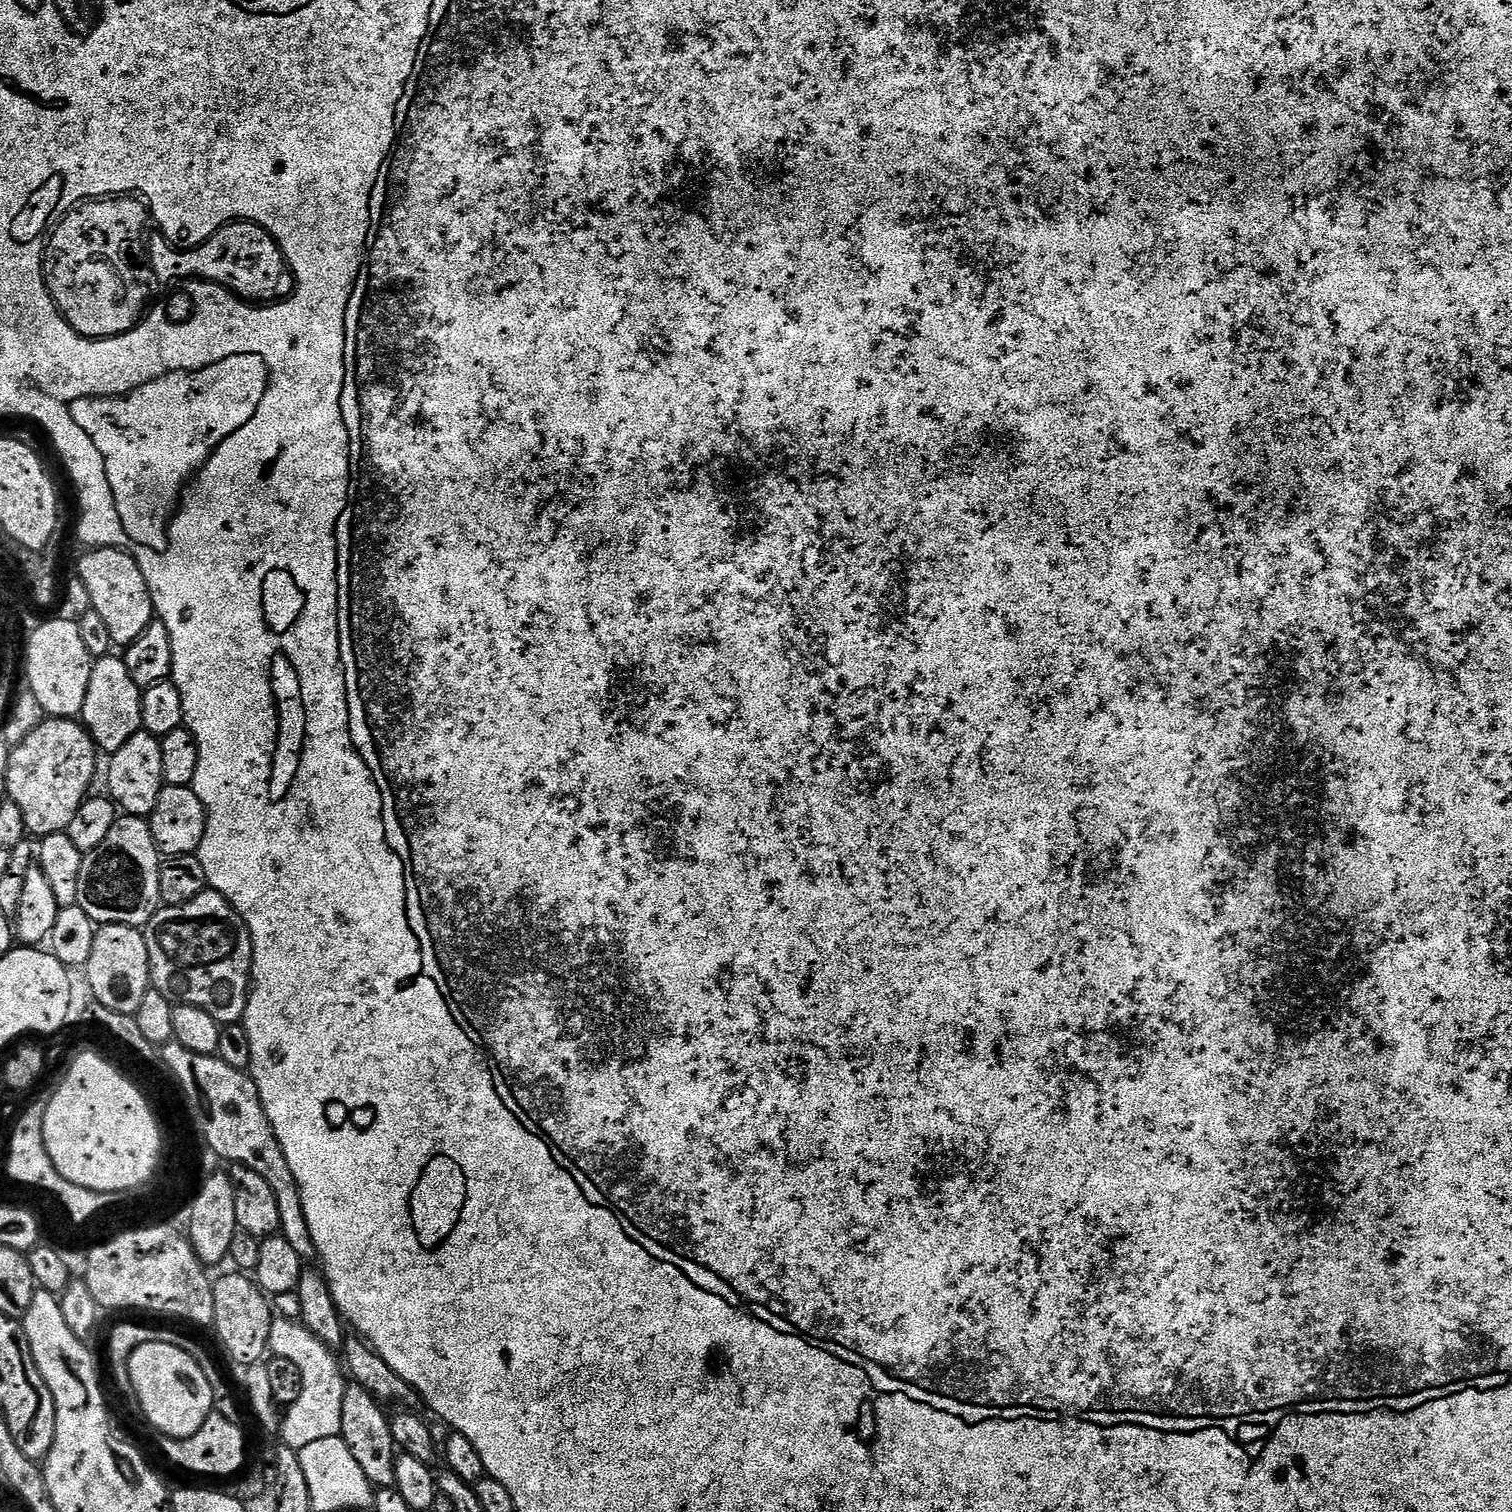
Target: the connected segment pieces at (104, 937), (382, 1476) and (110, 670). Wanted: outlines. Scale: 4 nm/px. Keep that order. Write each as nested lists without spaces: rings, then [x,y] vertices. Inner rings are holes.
[[[125,924],[99,925],[94,934],[94,950],[88,959],[86,971],[94,1001],[118,1015],[135,1017],[138,1005],[150,987],[150,958],[143,931]]]
[[[354,1382],[345,1385],[342,1402],[341,1441],[344,1440],[347,1453],[352,1457],[355,1467],[366,1474],[370,1483],[377,1489],[394,1486],[396,1445],[385,1409],[368,1391]]]
[[[109,654],[99,657],[92,665],[90,686],[86,690],[86,702],[80,711],[82,723],[101,753],[111,754],[122,750],[134,734],[144,727],[142,722],[142,689],[130,678],[123,659]]]

